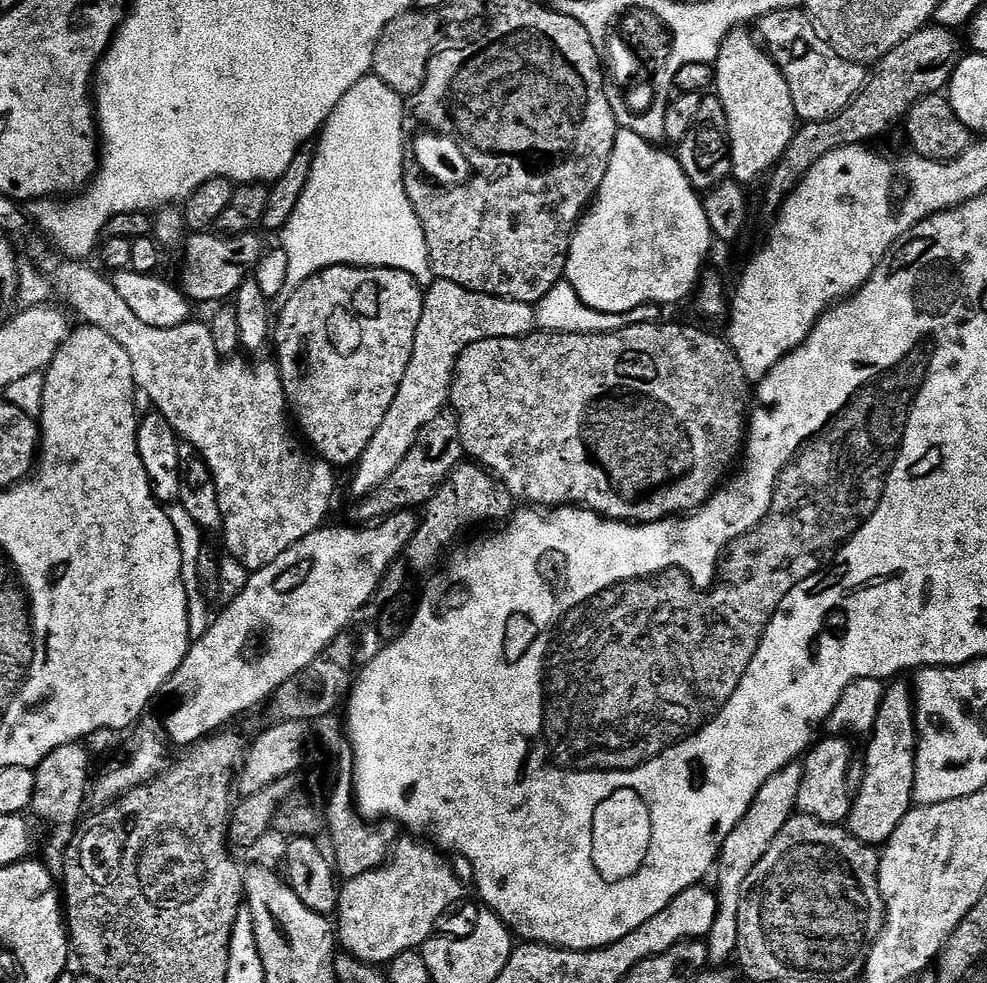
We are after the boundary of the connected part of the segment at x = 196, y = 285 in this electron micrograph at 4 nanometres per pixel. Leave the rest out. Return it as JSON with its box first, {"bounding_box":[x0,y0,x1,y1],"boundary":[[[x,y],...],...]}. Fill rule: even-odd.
{"bounding_box":[180,231,264,305],"boundary":[[[215,231],[189,235],[182,244],[184,257],[180,260],[180,291],[197,305],[231,301],[242,282],[257,271],[255,268],[264,256],[264,244],[258,237],[256,232],[237,236],[222,236]]]}

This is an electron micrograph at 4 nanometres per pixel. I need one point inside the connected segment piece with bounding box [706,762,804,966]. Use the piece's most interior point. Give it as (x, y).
(775, 803)

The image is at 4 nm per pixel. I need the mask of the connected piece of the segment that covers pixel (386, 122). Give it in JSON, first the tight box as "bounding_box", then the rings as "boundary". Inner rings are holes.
{"bounding_box":[274,74,433,309],"boundary":[[[374,74],[362,77],[350,86],[350,90],[346,90],[346,94],[342,94],[342,102],[338,102],[318,133],[310,182],[306,182],[306,190],[302,190],[298,207],[294,214],[290,214],[290,222],[286,222],[282,233],[284,260],[288,265],[284,268],[284,285],[274,296],[277,309],[290,302],[294,290],[298,290],[302,282],[339,264],[354,268],[393,268],[396,272],[410,274],[421,286],[433,283],[426,234],[422,230],[422,222],[418,222],[418,214],[414,214],[414,206],[404,185],[404,112],[406,116],[405,97],[390,90],[390,86]]]}

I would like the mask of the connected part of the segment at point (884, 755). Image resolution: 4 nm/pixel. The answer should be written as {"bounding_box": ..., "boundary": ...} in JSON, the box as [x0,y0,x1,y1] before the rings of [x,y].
{"bounding_box":[846,682,916,846],"boundary":[[[892,682],[885,687],[878,709],[878,718],[870,733],[868,749],[862,753],[866,782],[852,801],[846,827],[854,838],[863,844],[883,846],[898,830],[902,818],[914,807],[914,782],[916,781],[916,714],[914,692],[911,687]]]}

